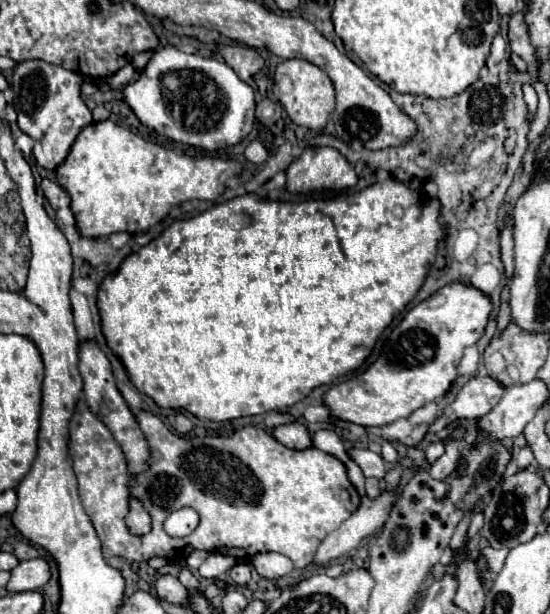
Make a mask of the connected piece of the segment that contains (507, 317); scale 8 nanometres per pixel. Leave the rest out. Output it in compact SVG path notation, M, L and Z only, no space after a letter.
M505 287L503 293L501 293L501 311L499 311L499 317L497 317L497 331L499 333L503 333L505 327L509 325L509 321L511 321L511 309L507 305L507 299L509 299L509 293L507 293L507 287Z

